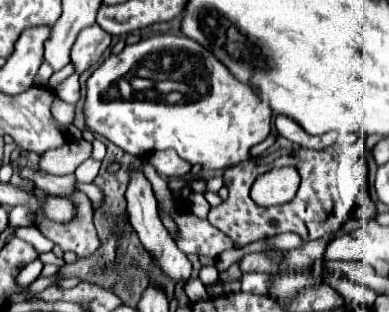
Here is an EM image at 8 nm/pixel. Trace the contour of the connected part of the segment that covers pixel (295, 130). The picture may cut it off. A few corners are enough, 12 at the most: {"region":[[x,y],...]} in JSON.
{"region":[[276,116],[280,136],[302,148],[322,150],[322,138],[308,134],[288,116]]}

